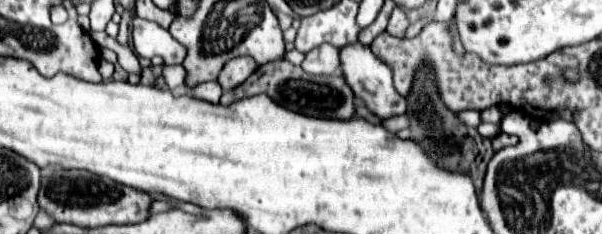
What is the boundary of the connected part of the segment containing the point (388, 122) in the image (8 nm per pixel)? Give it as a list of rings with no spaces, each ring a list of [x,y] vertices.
[[[396,115],[396,117],[392,117],[392,119],[384,119],[384,121],[382,121],[382,127],[386,127],[386,129],[392,131],[392,133],[398,133],[400,129],[408,127],[408,115]]]

